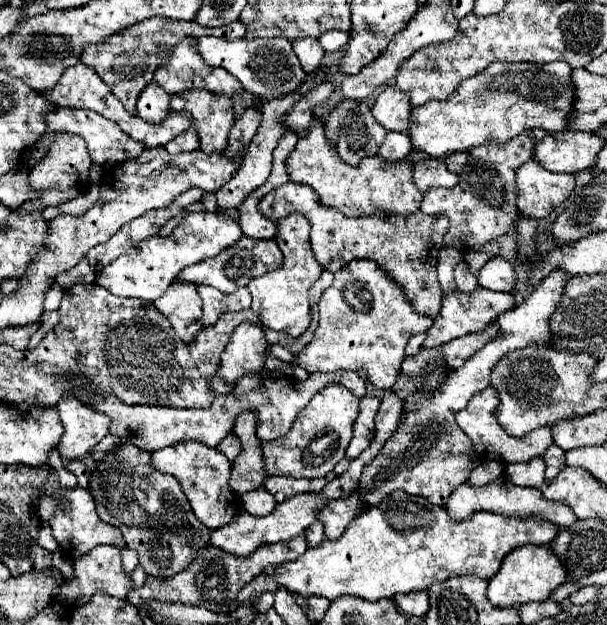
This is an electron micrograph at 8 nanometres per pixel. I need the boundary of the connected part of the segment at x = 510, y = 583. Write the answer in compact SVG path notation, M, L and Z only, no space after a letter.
M524 545L520 549L512 549L512 553L504 557L498 573L490 579L488 599L496 607L518 607L530 601L546 601L550 593L564 581L566 581L566 569L550 545L540 545L540 547Z

